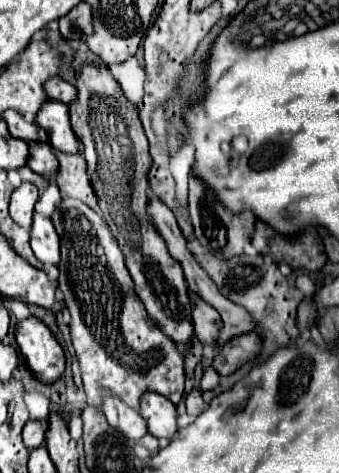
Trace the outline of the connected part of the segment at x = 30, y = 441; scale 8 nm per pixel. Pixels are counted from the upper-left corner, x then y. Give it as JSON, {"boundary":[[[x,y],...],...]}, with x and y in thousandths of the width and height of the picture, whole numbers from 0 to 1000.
{"boundary":[[[106,886],[106,890],[83,890],[71,899],[71,911],[65,911],[65,924],[71,924],[71,941],[83,949],[106,949],[130,937],[130,911],[142,903],[142,890],[136,886]]]}

